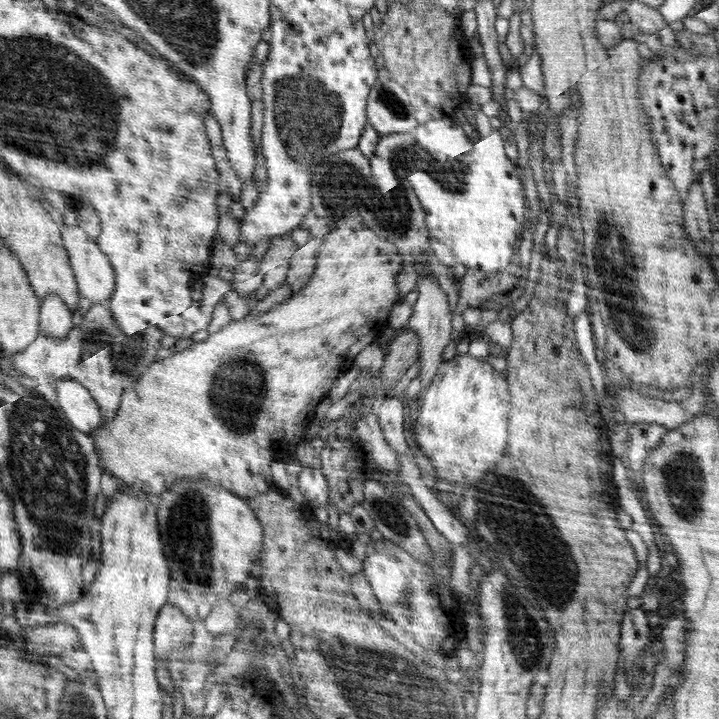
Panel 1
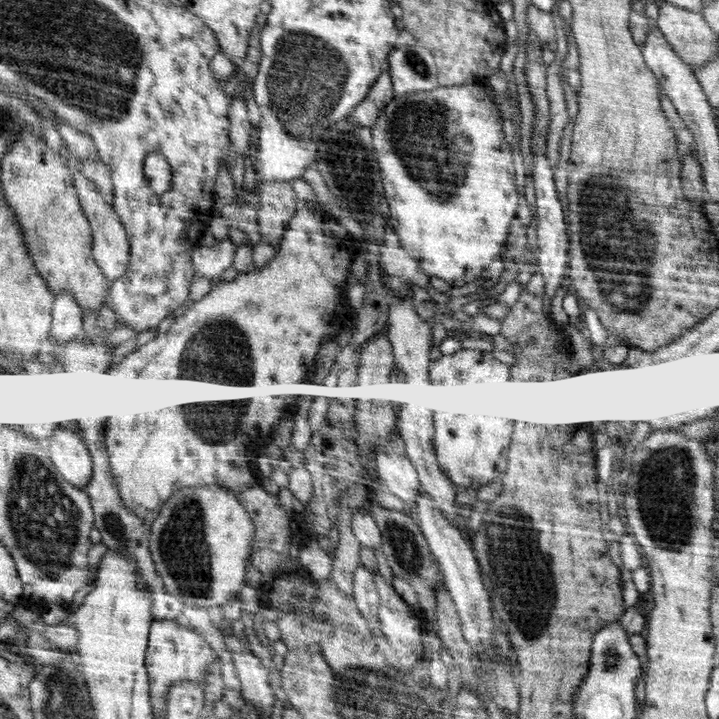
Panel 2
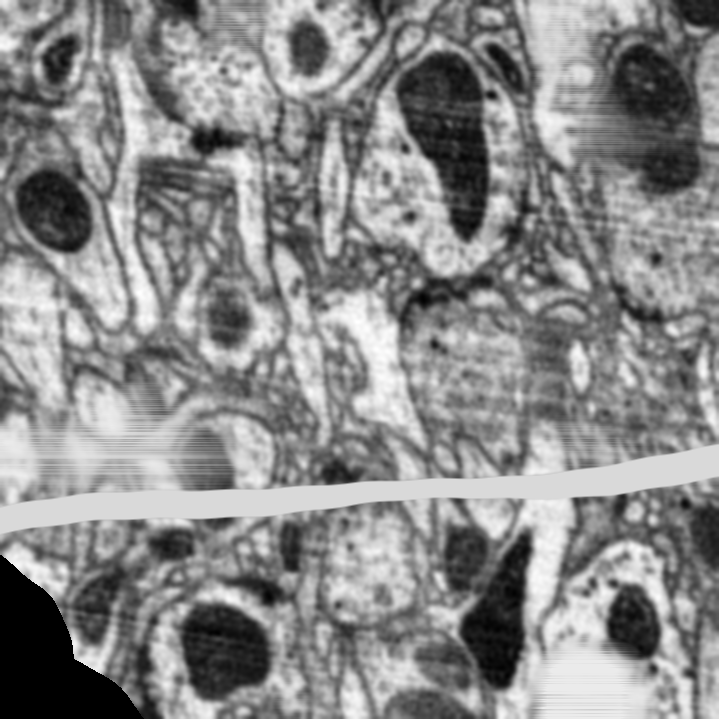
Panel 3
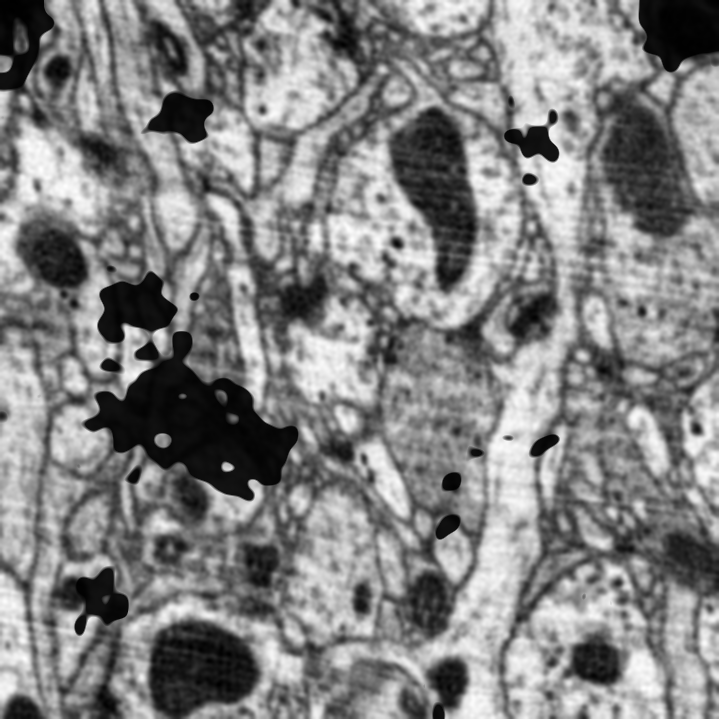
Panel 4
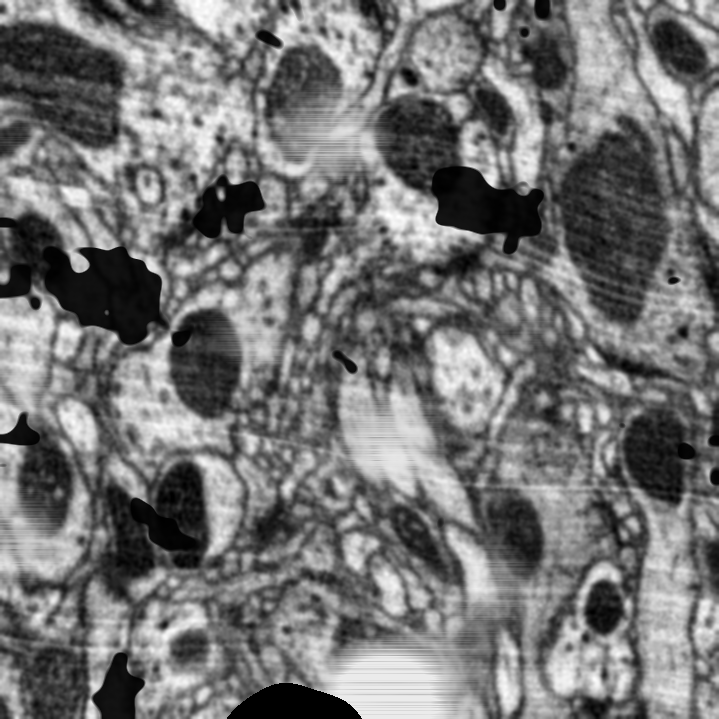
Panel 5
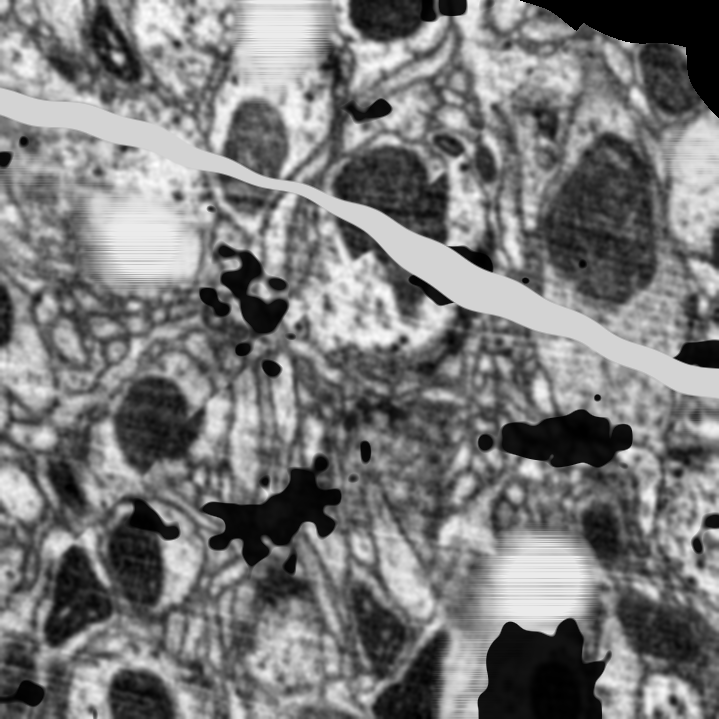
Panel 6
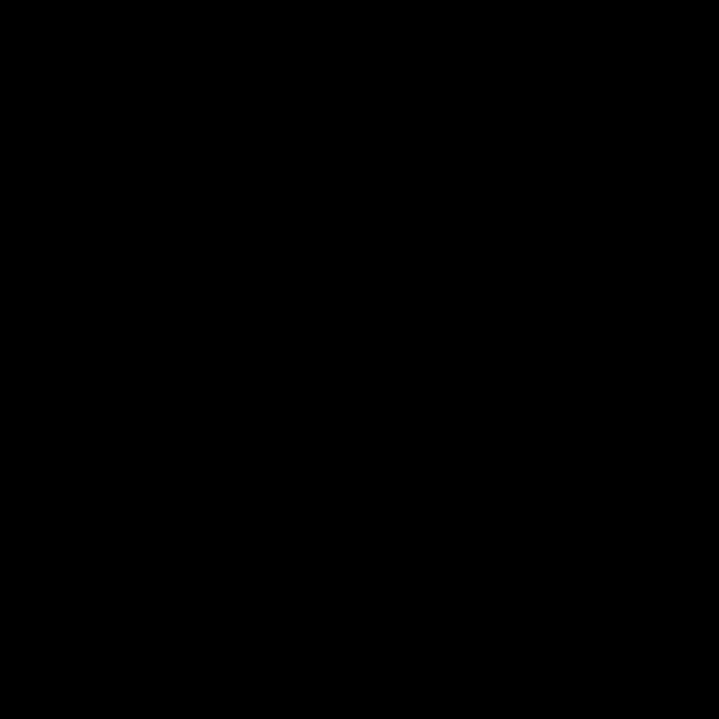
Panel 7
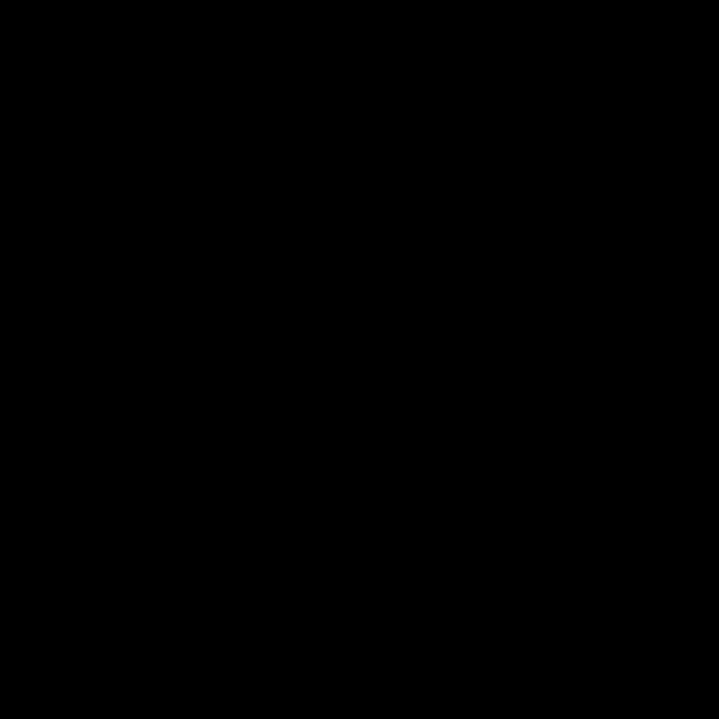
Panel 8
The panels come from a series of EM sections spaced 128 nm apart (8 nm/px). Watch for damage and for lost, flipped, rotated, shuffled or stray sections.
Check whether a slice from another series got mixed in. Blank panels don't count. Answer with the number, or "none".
none

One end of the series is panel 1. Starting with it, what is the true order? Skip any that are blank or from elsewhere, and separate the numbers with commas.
1, 2, 5, 6, 3, 4

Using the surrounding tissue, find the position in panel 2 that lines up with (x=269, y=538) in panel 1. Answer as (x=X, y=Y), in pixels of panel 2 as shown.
(x=258, y=541)

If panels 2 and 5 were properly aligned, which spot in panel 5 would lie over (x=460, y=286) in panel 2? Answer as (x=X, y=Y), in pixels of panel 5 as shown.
(x=437, y=254)

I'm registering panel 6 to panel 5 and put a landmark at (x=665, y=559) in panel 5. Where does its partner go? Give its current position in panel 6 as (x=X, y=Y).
(x=618, y=643)

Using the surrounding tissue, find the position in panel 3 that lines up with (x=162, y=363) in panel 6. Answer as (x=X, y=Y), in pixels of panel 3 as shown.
(x=233, y=254)

